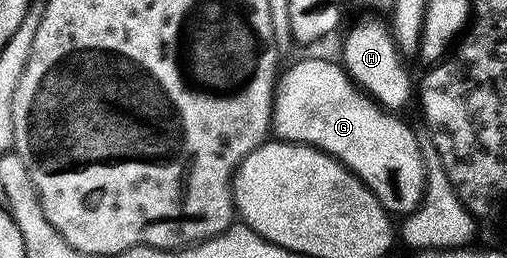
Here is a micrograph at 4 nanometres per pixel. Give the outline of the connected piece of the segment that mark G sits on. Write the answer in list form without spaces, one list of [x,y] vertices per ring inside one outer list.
[[[303,60],[300,64],[293,65],[288,72],[286,69],[286,71],[280,75],[275,90],[275,104],[271,114],[274,135],[278,137],[280,141],[289,144],[303,144],[307,148],[315,148],[317,151],[323,152],[327,156],[332,156],[335,160],[340,160],[341,163],[382,202],[383,207],[387,209],[392,217],[398,218],[399,216],[399,218],[406,218],[418,211],[426,196],[427,172],[425,158],[422,156],[424,141],[421,137],[419,138],[418,134],[415,133],[405,121],[399,120],[403,118],[400,118],[396,113],[376,104],[375,101],[348,76],[345,68],[341,67],[338,63],[335,64],[330,64],[327,60]]]

